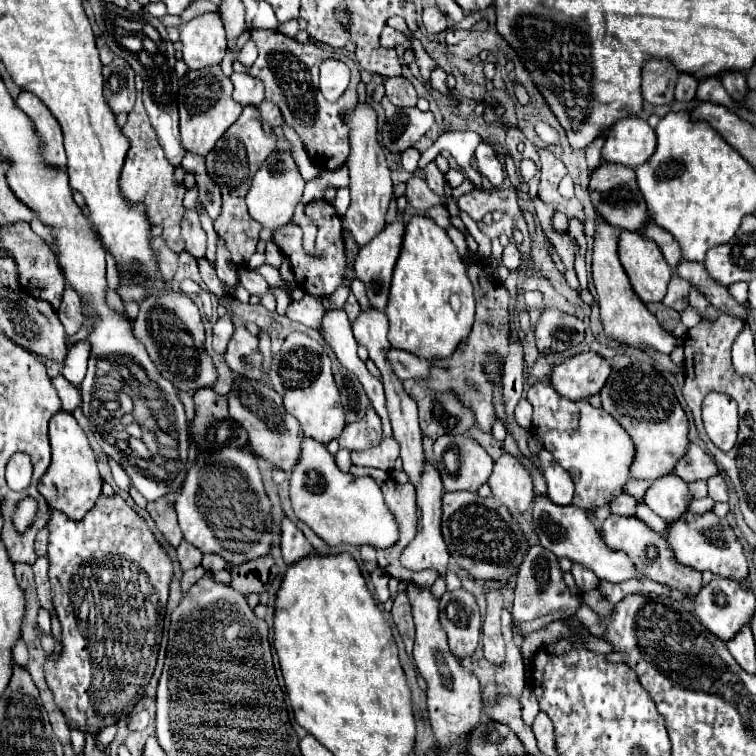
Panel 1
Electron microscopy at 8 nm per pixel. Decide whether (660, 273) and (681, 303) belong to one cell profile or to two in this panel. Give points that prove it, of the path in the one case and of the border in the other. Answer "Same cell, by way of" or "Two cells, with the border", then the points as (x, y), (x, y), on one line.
Two cells, with the border (662, 302), (662, 299), (664, 299), (664, 297), (666, 296), (668, 285), (671, 283), (674, 273)

